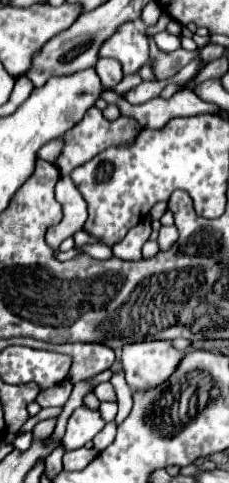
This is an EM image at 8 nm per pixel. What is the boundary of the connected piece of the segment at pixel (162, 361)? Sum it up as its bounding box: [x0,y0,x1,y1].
[121,341,183,391]

